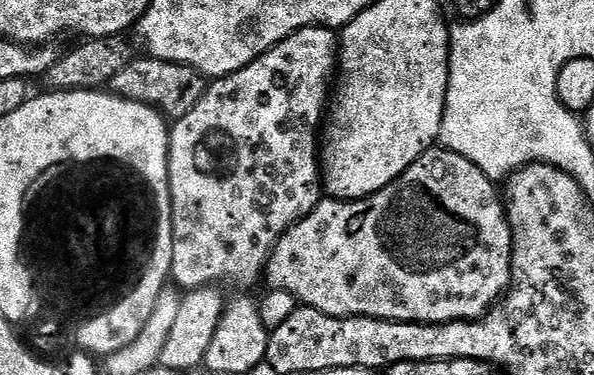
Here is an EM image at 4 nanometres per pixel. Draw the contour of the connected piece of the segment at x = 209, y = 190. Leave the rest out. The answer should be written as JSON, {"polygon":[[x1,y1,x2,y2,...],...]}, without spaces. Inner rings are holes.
{"polygon":[[304,28,243,70,210,83,195,110,172,125,168,190,173,196,171,276,182,289,217,286,220,280,251,287,262,279,273,249,286,232,317,209,323,199,319,133,331,100,329,83,334,83,338,64,338,33,331,28]]}

